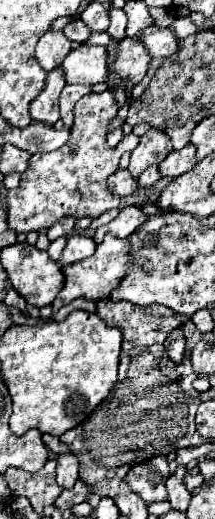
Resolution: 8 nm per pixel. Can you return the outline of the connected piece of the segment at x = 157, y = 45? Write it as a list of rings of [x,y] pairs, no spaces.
[[[150,26],[140,32],[140,38],[142,38],[144,46],[150,50],[152,58],[158,58],[158,56],[168,58],[180,50],[180,40],[176,38],[176,34],[170,28]]]

